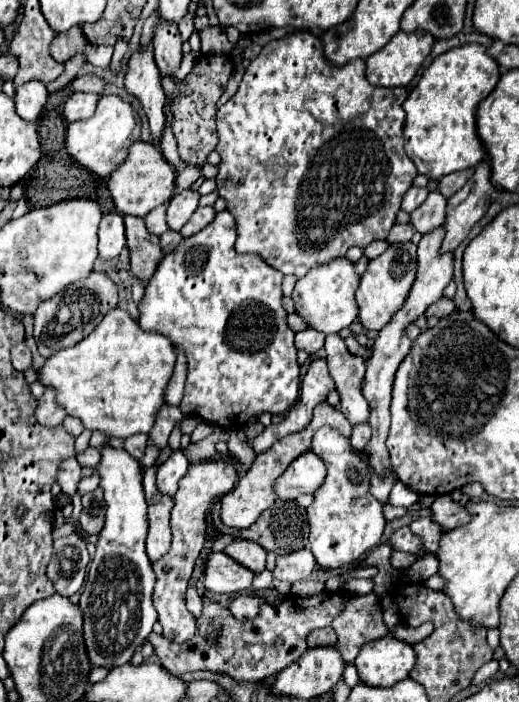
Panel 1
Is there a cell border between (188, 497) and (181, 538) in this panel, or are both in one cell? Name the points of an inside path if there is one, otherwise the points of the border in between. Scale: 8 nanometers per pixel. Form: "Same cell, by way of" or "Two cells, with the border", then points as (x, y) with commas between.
Same cell, by way of (178, 535)

